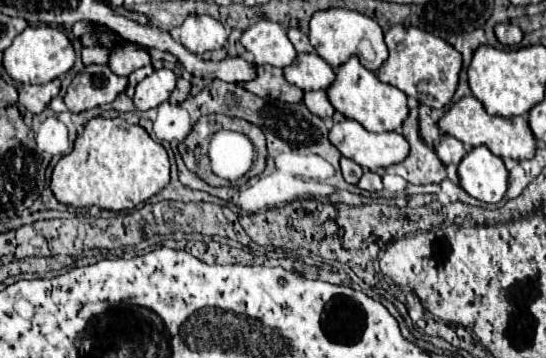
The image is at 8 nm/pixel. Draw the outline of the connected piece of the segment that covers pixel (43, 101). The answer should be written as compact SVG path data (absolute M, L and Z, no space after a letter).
M59 79L51 81L49 85L17 85L19 103L25 105L31 113L43 113L49 101L59 93L59 87L61 87Z

